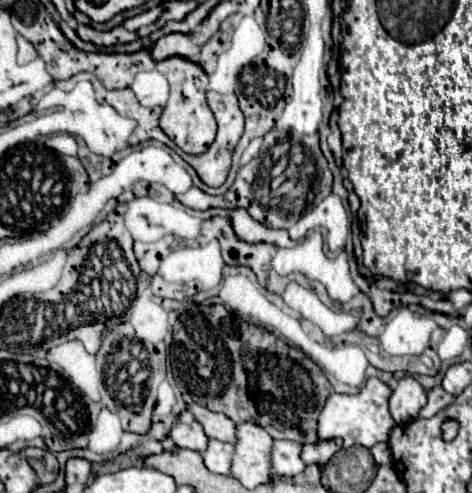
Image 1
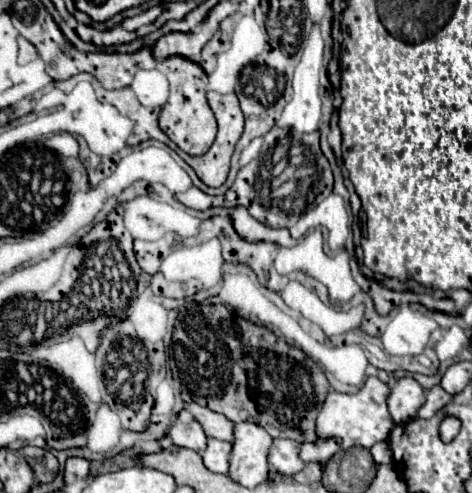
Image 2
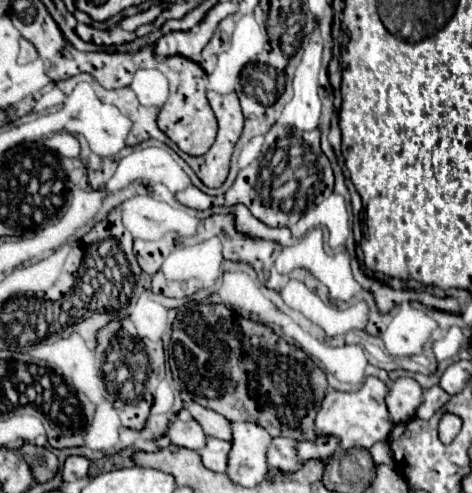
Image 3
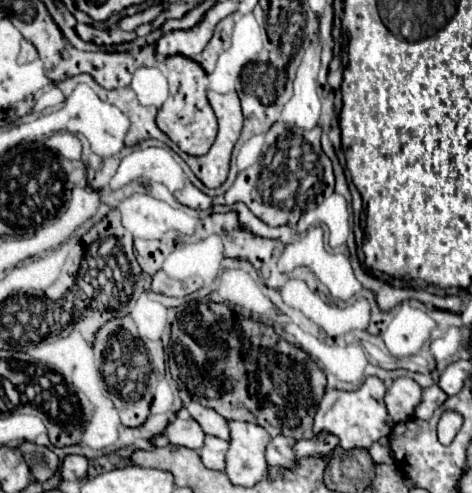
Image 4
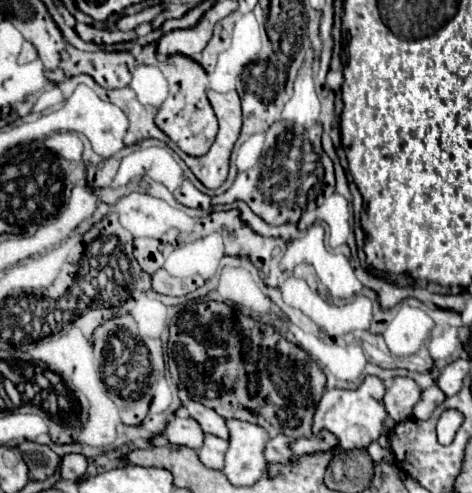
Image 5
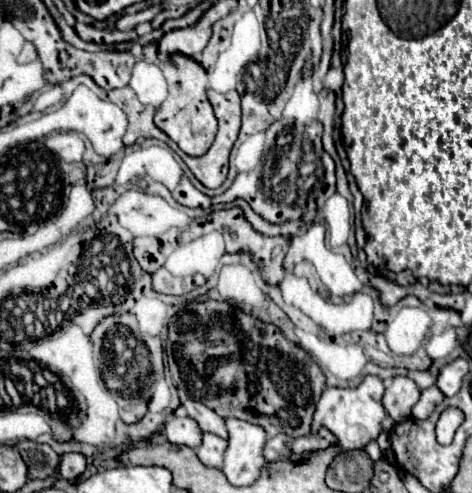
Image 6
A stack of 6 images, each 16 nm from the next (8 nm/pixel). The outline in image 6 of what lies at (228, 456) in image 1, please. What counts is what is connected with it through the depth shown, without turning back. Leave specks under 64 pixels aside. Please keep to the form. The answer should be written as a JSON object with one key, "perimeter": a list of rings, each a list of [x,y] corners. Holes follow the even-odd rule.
{"perimeter":[[[204,434],[204,444],[200,448],[196,448],[196,454],[200,456],[200,462],[204,466],[212,466],[212,468],[222,468],[222,458],[224,458],[224,450],[226,450],[228,442],[220,440],[220,436],[212,436],[212,434]]]}

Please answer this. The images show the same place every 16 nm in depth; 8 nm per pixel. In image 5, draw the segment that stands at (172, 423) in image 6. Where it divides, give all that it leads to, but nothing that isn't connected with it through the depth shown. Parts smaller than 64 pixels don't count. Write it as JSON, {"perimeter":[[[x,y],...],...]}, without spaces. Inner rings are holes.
{"perimeter":[[[174,418],[168,422],[166,426],[166,436],[170,440],[170,444],[176,446],[188,446],[188,448],[200,448],[204,442],[204,432],[200,428],[200,424],[196,424],[196,420],[188,418]]]}

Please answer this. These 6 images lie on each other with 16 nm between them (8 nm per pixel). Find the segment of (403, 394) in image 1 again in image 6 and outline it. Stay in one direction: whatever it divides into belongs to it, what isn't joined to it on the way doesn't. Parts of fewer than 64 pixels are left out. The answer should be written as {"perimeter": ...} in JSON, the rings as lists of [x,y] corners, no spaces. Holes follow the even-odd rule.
{"perimeter":[[[396,376],[392,384],[386,388],[382,402],[384,402],[386,412],[396,422],[402,422],[410,418],[412,406],[418,402],[418,398],[420,398],[420,388],[416,386],[416,382],[406,376]]]}

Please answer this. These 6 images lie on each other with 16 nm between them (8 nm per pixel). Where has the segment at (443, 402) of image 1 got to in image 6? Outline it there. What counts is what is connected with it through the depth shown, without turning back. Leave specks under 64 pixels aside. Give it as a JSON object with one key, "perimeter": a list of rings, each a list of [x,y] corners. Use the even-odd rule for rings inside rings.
{"perimeter":[[[430,386],[430,388],[422,390],[422,396],[420,396],[418,404],[412,408],[412,416],[422,418],[422,420],[428,418],[442,400],[444,400],[444,394],[440,392],[438,386]]]}

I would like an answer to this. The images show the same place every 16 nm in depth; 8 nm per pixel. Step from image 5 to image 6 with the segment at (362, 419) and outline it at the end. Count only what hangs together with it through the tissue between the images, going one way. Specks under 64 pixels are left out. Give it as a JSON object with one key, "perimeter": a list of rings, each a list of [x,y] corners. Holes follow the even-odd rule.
{"perimeter":[[[366,376],[358,388],[326,388],[316,404],[312,432],[316,434],[320,428],[328,428],[344,450],[364,448],[370,440],[376,440],[380,432],[384,432],[382,420],[386,418],[386,410],[382,406],[382,396],[384,384],[376,376]]]}

